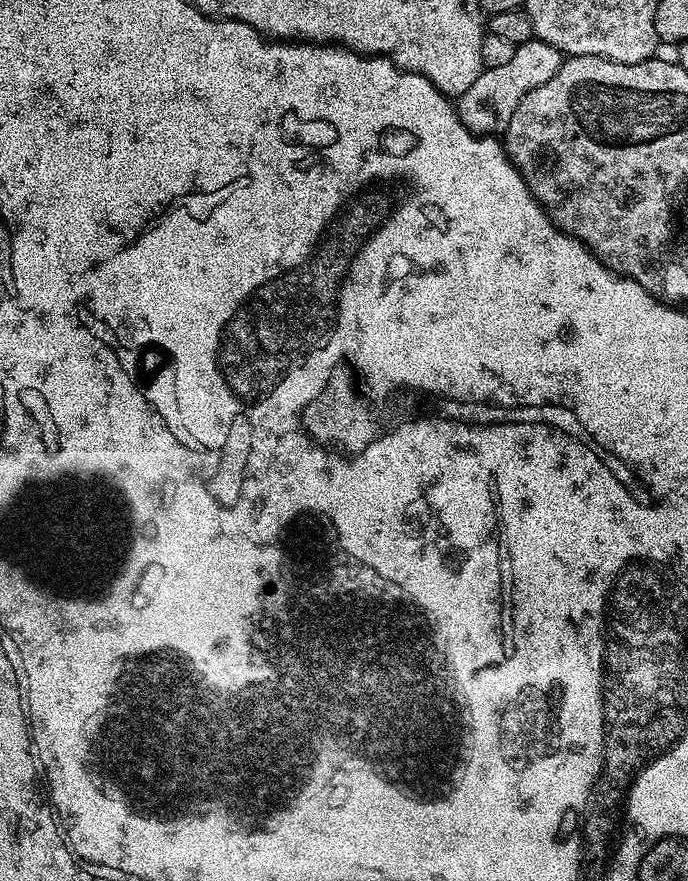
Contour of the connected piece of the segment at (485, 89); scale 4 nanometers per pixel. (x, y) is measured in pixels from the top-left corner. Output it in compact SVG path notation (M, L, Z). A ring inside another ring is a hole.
M535 38L525 44L516 46L514 58L503 66L485 68L478 78L474 78L474 86L466 90L455 101L454 107L460 121L471 132L486 136L496 136L508 129L510 118L514 118L514 110L518 110L518 102L530 90L542 86L542 82L550 82L554 74L563 66L565 57L554 46Z

